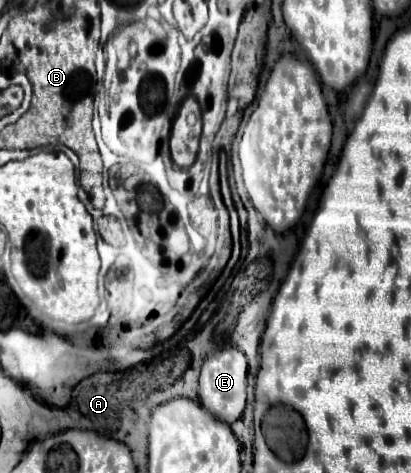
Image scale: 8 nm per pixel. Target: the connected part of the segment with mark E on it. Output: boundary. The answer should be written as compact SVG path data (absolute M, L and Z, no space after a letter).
M229 346L229 348L217 350L213 356L207 358L199 376L199 400L203 408L207 408L217 420L233 424L243 416L245 404L247 404L245 388L247 388L247 358L243 352Z

